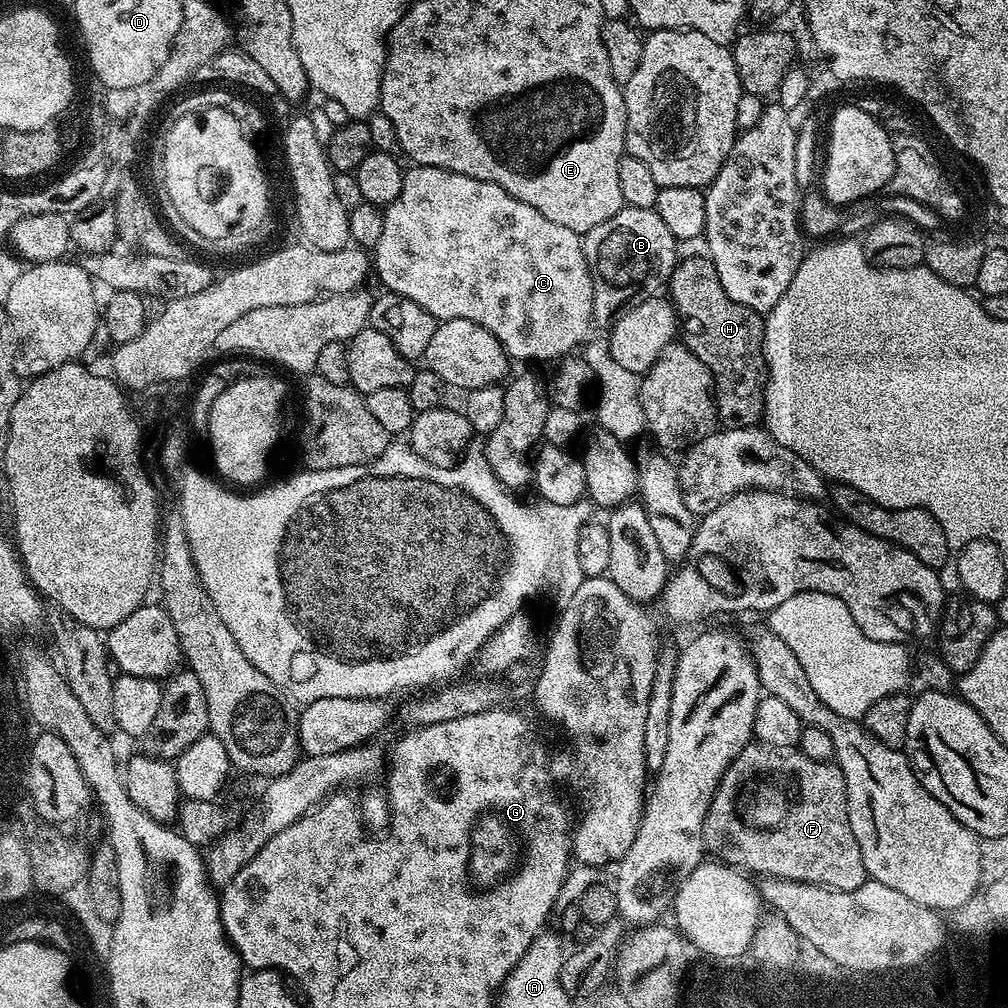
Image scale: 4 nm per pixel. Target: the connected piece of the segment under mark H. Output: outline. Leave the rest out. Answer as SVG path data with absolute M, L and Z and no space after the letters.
M707 255L688 256L677 263L672 279L666 285L680 321L682 343L710 370L714 381L716 415L727 428L750 428L761 423L764 416L764 320L761 313L750 310L722 290L718 270Z

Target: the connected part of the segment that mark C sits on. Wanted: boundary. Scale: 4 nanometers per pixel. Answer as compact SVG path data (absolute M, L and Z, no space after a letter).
M423 166L405 171L402 194L383 213L382 238L374 249L375 275L380 275L387 291L418 302L436 321L469 320L490 330L513 361L556 362L589 339L594 290L581 233L550 222L546 214L514 198L502 186Z

